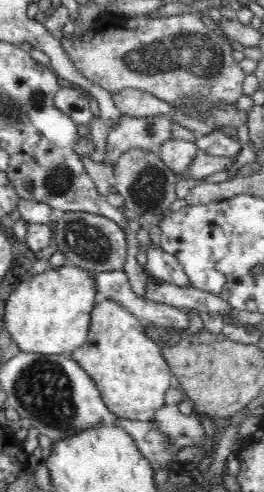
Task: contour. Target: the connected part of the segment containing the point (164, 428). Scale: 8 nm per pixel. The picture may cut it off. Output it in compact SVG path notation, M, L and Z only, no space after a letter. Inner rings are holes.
M165 403L156 410L153 420L155 420L158 430L174 448L201 447L206 440L201 417L196 414L187 416L180 413L176 404Z

